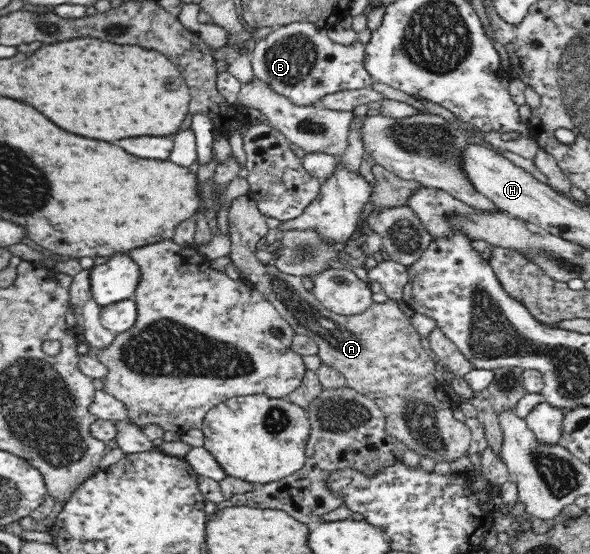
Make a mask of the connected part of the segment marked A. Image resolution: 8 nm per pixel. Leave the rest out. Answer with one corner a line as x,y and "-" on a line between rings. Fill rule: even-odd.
248,195
237,197
230,206
228,216
230,257
239,273
243,273
247,283
268,299
277,313
281,315
281,319
284,319
296,334
305,334
313,342
316,342
319,358
346,378
346,387
353,388
356,392
368,396
377,403
381,412
384,412
385,428
389,434
397,437
403,444
417,451
421,456
434,456
436,462
442,458
448,458
453,462
458,456
468,452
471,440
469,427
453,417
453,408
456,405
440,389
441,384
435,378
436,363
421,345
420,334
411,325
407,310
402,303
390,299
384,304
373,302
366,312
359,315
334,314
326,310
315,298
315,295
305,288
302,278
282,273
272,262
262,264
257,259
260,239
266,236
270,230
265,223
266,217
258,209
254,200
251,200

